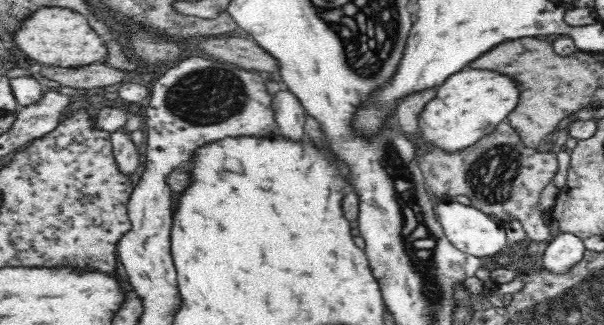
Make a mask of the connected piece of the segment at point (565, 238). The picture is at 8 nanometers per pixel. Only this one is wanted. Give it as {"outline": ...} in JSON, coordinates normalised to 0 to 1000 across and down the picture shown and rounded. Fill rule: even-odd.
{"outline":[[[919,717],[916,742],[899,778],[899,822],[919,846],[939,840],[965,797],[965,742],[949,717]]]}

